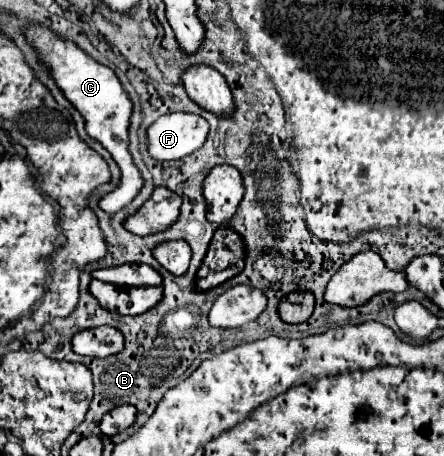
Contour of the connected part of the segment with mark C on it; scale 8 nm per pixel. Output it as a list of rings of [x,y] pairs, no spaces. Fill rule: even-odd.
[[[38,24],[28,28],[26,36],[38,48],[44,64],[50,68],[50,72],[52,72],[56,84],[62,88],[64,96],[84,116],[86,132],[94,140],[98,140],[112,154],[116,164],[120,166],[120,170],[122,170],[120,186],[100,200],[100,208],[104,212],[108,212],[110,216],[120,212],[120,208],[124,208],[128,202],[132,202],[138,196],[138,192],[142,190],[142,186],[144,186],[144,178],[142,178],[140,170],[136,168],[136,164],[132,160],[132,154],[128,150],[128,128],[130,128],[130,116],[132,116],[132,100],[130,100],[130,96],[122,88],[122,84],[120,84],[120,80],[118,80],[118,76],[114,74],[112,68],[92,60],[76,44],[70,44],[66,40],[56,38],[48,28],[38,26]]]

